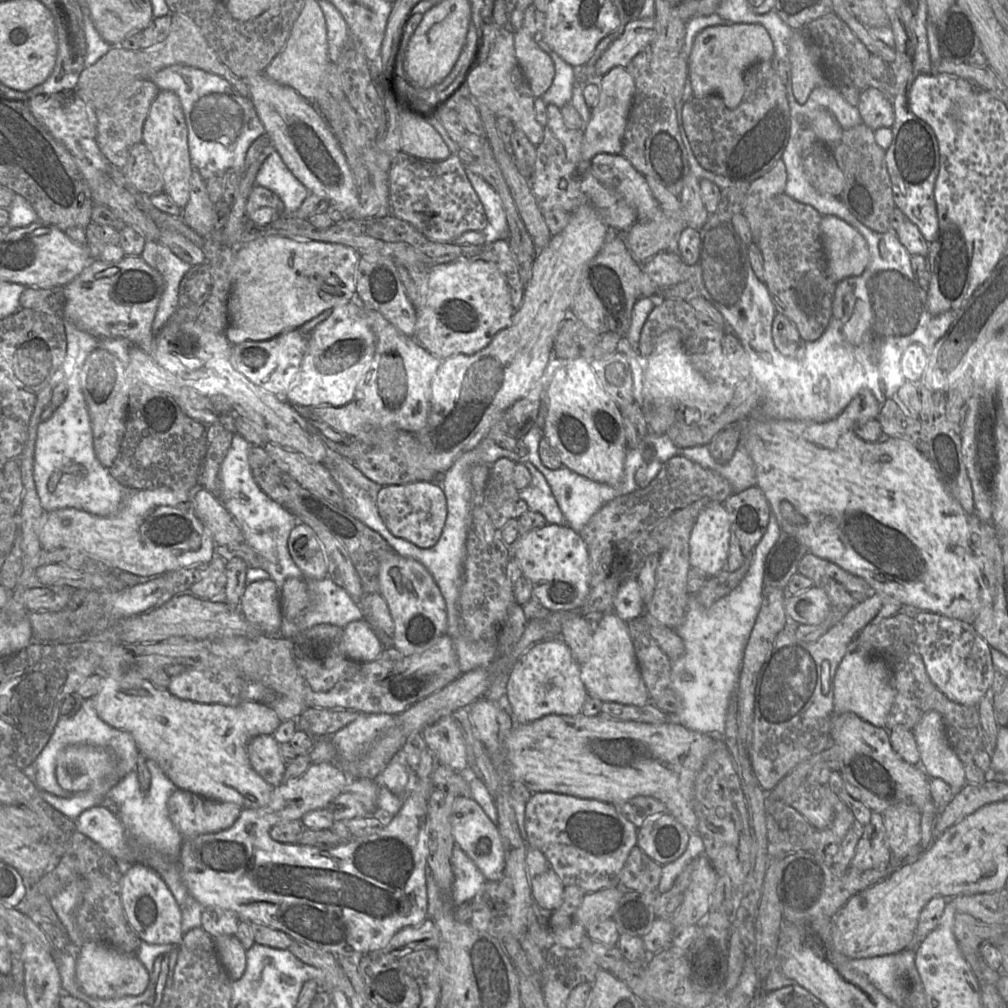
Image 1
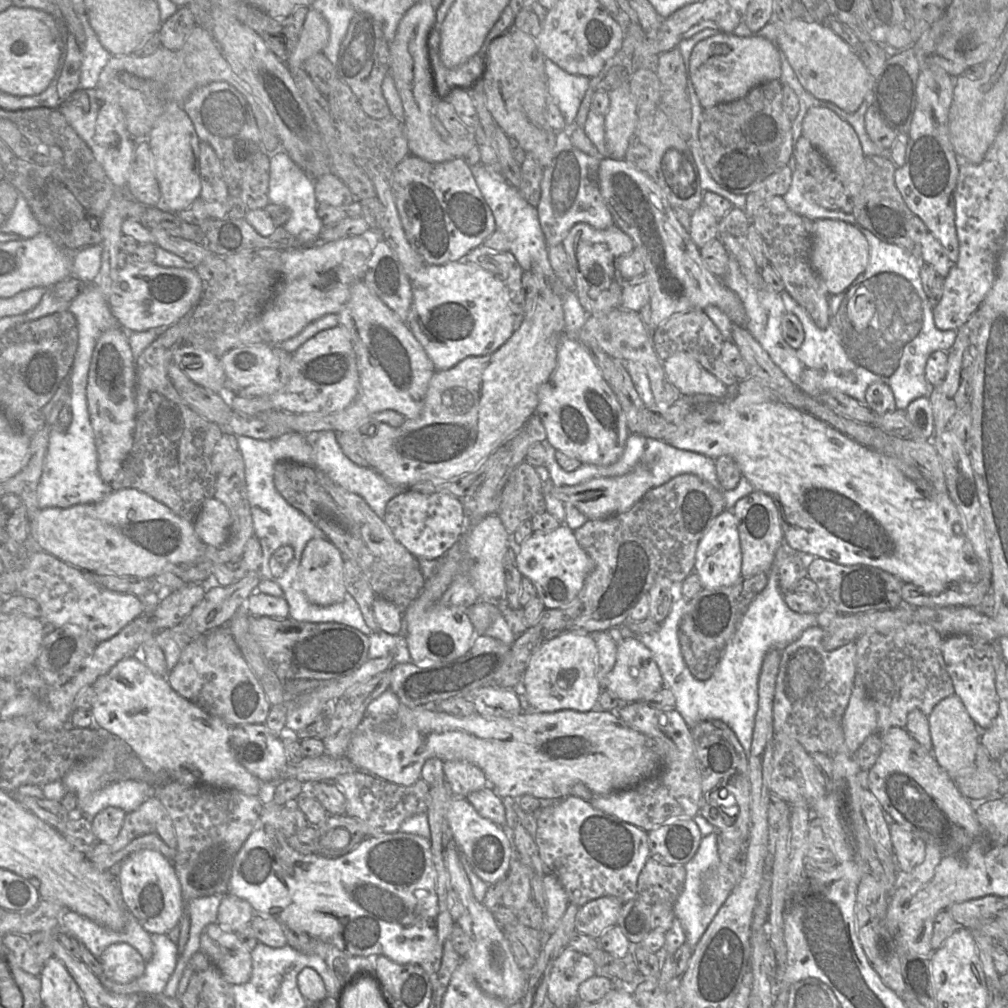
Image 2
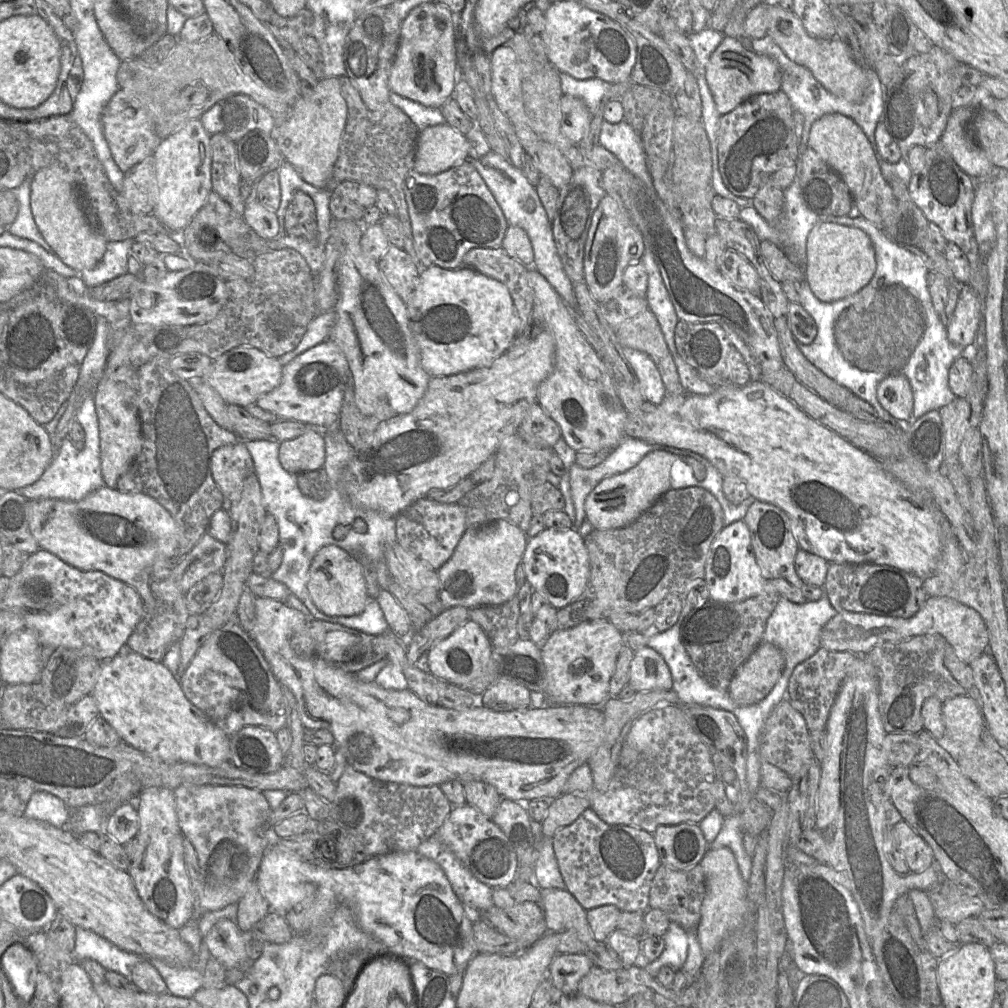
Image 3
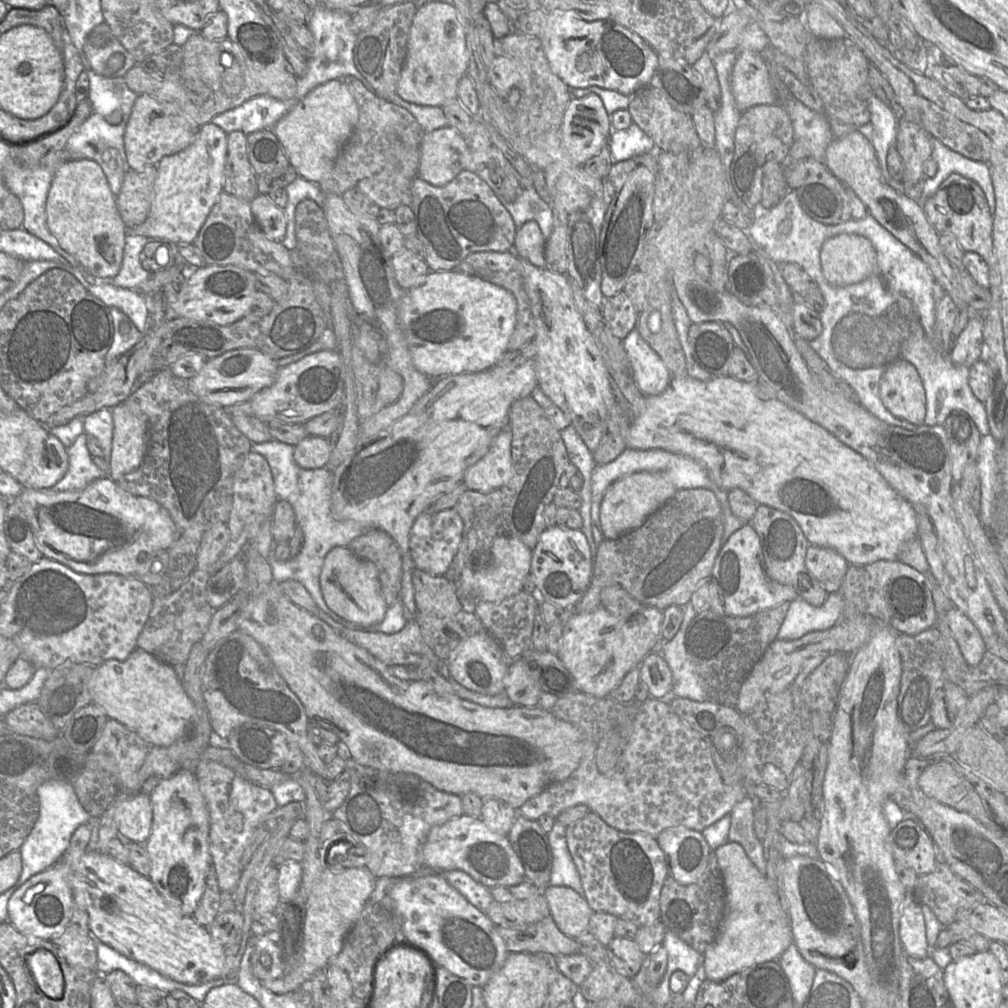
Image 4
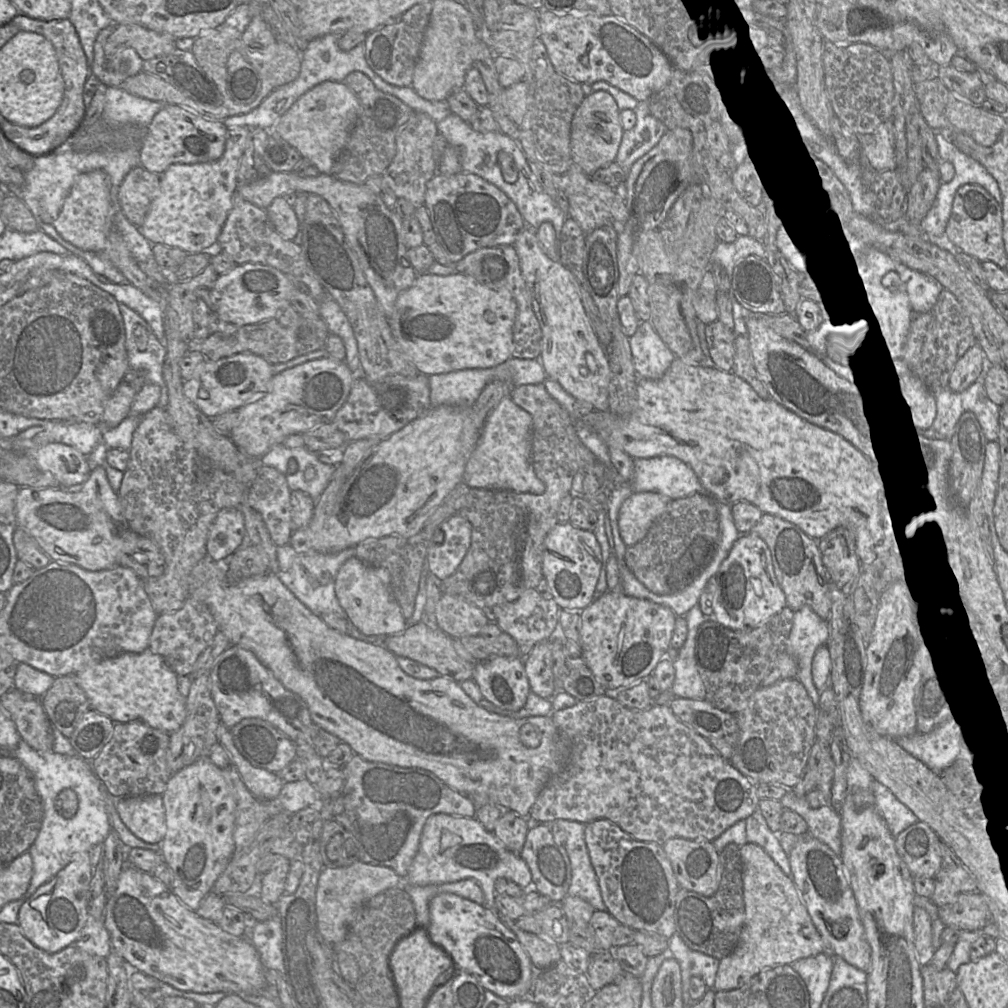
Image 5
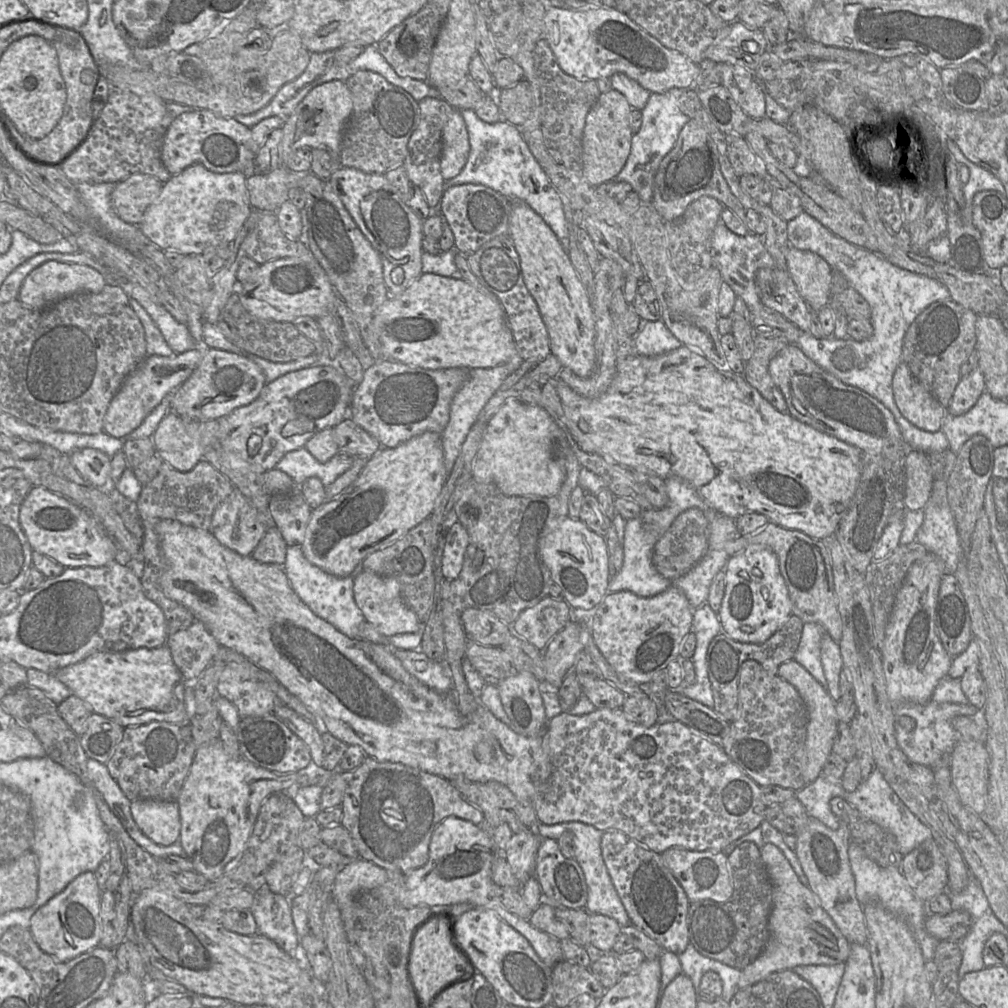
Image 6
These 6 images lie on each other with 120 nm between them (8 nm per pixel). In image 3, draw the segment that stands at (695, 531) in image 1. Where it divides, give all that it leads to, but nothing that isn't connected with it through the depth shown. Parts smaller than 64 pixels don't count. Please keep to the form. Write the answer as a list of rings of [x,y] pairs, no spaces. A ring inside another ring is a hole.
[[[743,520],[724,526],[711,544],[706,563],[704,580],[709,598],[723,602],[740,602],[761,594],[768,582],[762,576],[751,545],[750,532]]]

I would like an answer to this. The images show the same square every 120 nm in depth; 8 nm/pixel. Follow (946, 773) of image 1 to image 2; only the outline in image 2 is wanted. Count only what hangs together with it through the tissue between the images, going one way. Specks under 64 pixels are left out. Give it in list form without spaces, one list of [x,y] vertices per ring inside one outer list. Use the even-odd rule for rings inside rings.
[[[951,695],[937,704],[929,715],[932,739],[932,753],[938,764],[953,779],[957,774],[965,774],[967,768],[975,765],[976,752],[981,739],[981,730],[968,714],[962,700]]]

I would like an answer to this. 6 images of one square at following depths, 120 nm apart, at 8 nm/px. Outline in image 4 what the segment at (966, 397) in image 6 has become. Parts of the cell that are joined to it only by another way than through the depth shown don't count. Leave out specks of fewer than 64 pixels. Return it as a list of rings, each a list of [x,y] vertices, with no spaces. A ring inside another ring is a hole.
[[[972,313],[963,331],[953,341],[950,360],[956,365],[970,368],[981,359],[982,335],[981,315]]]

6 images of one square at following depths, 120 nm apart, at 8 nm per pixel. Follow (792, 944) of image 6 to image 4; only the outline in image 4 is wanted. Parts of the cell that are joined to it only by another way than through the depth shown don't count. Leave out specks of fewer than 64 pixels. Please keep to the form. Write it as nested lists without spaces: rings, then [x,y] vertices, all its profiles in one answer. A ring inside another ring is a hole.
[[[726,842],[714,851],[726,890],[725,913],[713,943],[705,950],[706,977],[724,981],[757,964],[778,960],[793,944],[790,919],[778,891],[769,883],[737,842]]]

